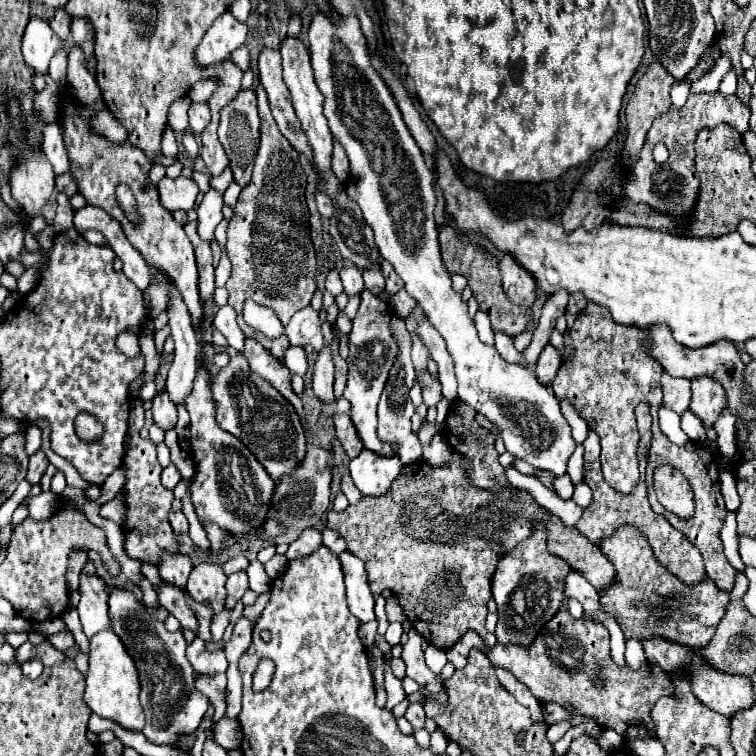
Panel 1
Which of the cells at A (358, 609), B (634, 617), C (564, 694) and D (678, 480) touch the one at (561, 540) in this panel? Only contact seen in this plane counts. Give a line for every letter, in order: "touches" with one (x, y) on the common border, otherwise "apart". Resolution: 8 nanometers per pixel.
A: touches (365, 569)
B: touches (611, 564)
C: touches (476, 631)
D: apart

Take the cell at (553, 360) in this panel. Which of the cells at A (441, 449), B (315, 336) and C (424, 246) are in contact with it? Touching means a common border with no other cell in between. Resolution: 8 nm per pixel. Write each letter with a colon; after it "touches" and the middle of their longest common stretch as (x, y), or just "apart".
A: apart
B: apart
C: touches (538, 380)

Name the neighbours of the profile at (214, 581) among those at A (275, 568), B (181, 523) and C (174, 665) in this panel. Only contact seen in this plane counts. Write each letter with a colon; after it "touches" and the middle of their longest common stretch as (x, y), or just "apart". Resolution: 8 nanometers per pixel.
A: apart
B: apart
C: apart

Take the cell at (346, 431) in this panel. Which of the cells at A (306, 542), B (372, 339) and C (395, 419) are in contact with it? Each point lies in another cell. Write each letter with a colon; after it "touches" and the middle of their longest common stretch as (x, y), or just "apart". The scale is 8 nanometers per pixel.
A: apart
B: touches (353, 421)
C: apart

